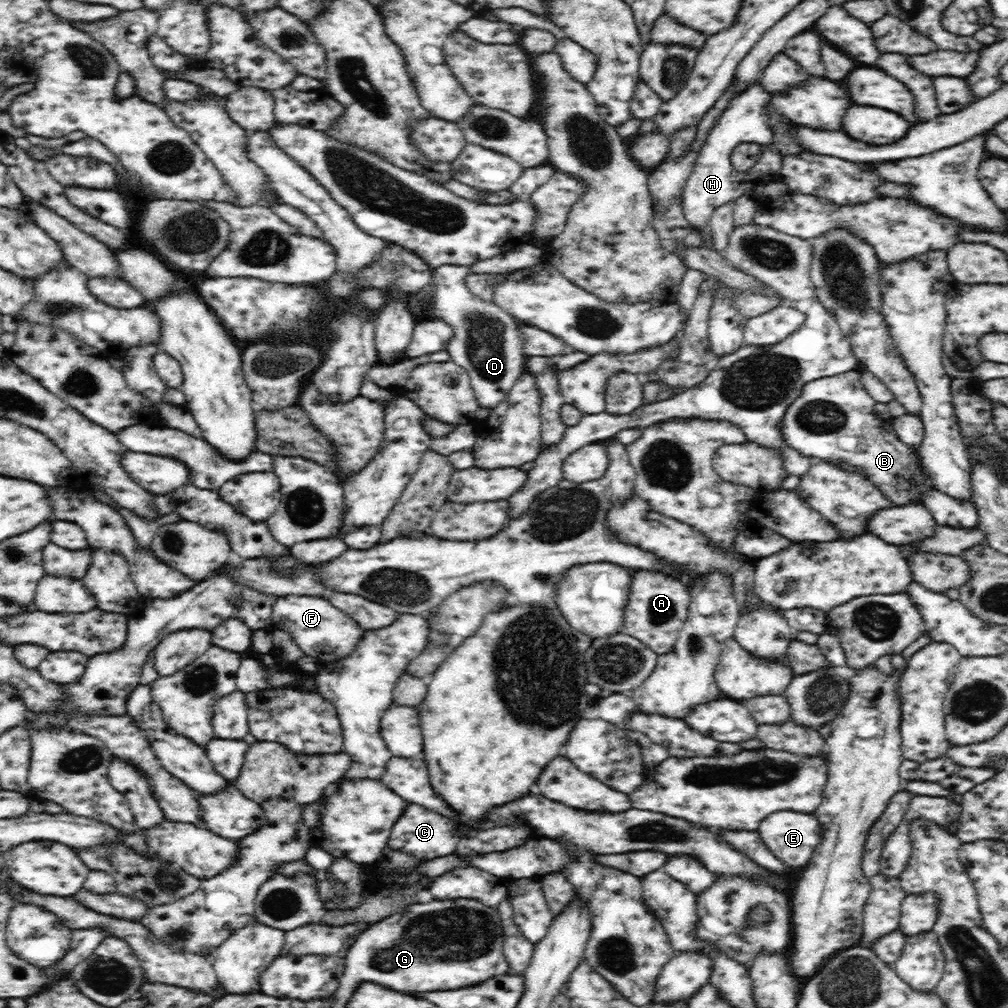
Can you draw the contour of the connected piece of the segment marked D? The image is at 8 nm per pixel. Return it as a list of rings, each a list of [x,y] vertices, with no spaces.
[[[443,264],[435,267],[431,276],[431,299],[427,302],[427,316],[429,319],[443,320],[452,327],[453,335],[446,347],[450,360],[464,368],[469,375],[469,380],[477,403],[482,408],[496,408],[500,402],[506,401],[510,390],[520,379],[520,376],[527,372],[527,355],[524,353],[524,335],[520,331],[520,326],[524,323],[514,318],[510,313],[500,308],[494,301],[484,301],[472,295],[472,291],[468,289],[464,278],[471,274],[470,267],[458,266],[451,264]]]

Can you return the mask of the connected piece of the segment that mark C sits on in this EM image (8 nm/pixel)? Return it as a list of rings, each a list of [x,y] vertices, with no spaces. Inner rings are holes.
[[[414,803],[407,804],[408,806],[406,806],[405,811],[396,819],[392,827],[388,846],[392,846],[394,850],[410,852],[416,858],[426,858],[426,860],[452,854],[456,850],[458,840],[460,840],[458,832],[454,830],[456,828],[456,822],[454,820],[448,820],[448,818],[444,818],[444,816],[440,816],[440,814],[424,808],[424,806],[418,806],[418,804]]]

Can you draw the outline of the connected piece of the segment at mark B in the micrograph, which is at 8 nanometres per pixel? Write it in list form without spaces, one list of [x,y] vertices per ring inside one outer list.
[[[860,369],[812,380],[811,383],[806,384],[798,399],[792,401],[786,409],[784,420],[780,422],[780,435],[789,447],[797,450],[801,455],[834,464],[842,462],[858,467],[859,470],[856,472],[870,479],[895,506],[918,505],[915,484],[921,483],[925,476],[921,474],[922,462],[917,460],[917,447],[908,446],[898,438],[893,430],[893,417],[885,403],[877,403],[864,389]]]

